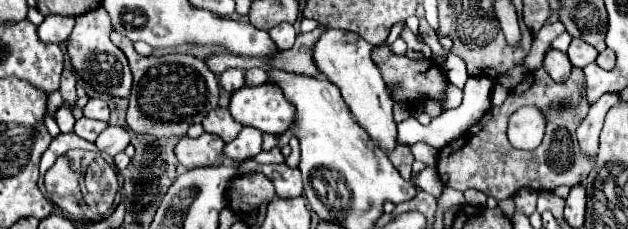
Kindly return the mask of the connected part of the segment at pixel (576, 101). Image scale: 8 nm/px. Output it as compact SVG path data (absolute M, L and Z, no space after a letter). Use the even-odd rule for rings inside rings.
M543 68L533 70L525 76L525 80L509 92L507 100L501 106L489 108L487 114L477 122L477 128L469 136L457 138L439 150L437 172L445 186L453 190L465 192L467 188L475 188L493 196L495 200L511 198L521 188L531 190L555 190L557 186L577 186L581 184L595 160L583 158L579 154L579 142L575 138L575 130L581 120L587 116L587 100L583 98L583 72L581 68L573 68L571 76L565 82L555 82ZM521 106L537 106L547 116L547 132L541 146L533 152L517 150L507 140L507 120Z

